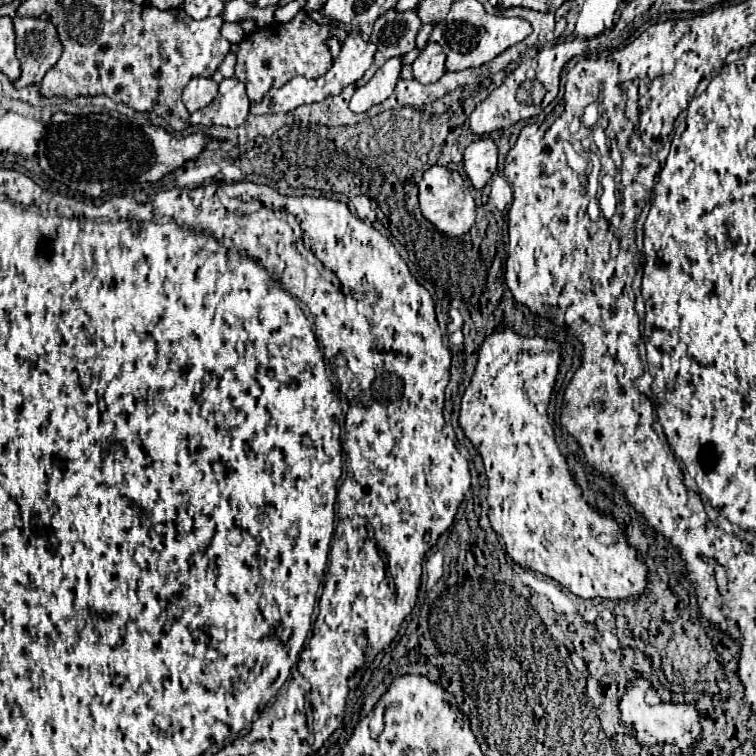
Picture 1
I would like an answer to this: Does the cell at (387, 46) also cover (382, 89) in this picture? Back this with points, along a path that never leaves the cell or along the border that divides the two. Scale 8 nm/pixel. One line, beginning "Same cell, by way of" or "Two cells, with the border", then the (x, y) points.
Two cells, with the border (355, 88), (366, 85), (376, 74), (376, 71), (386, 61), (392, 59), (392, 57), (402, 57)

